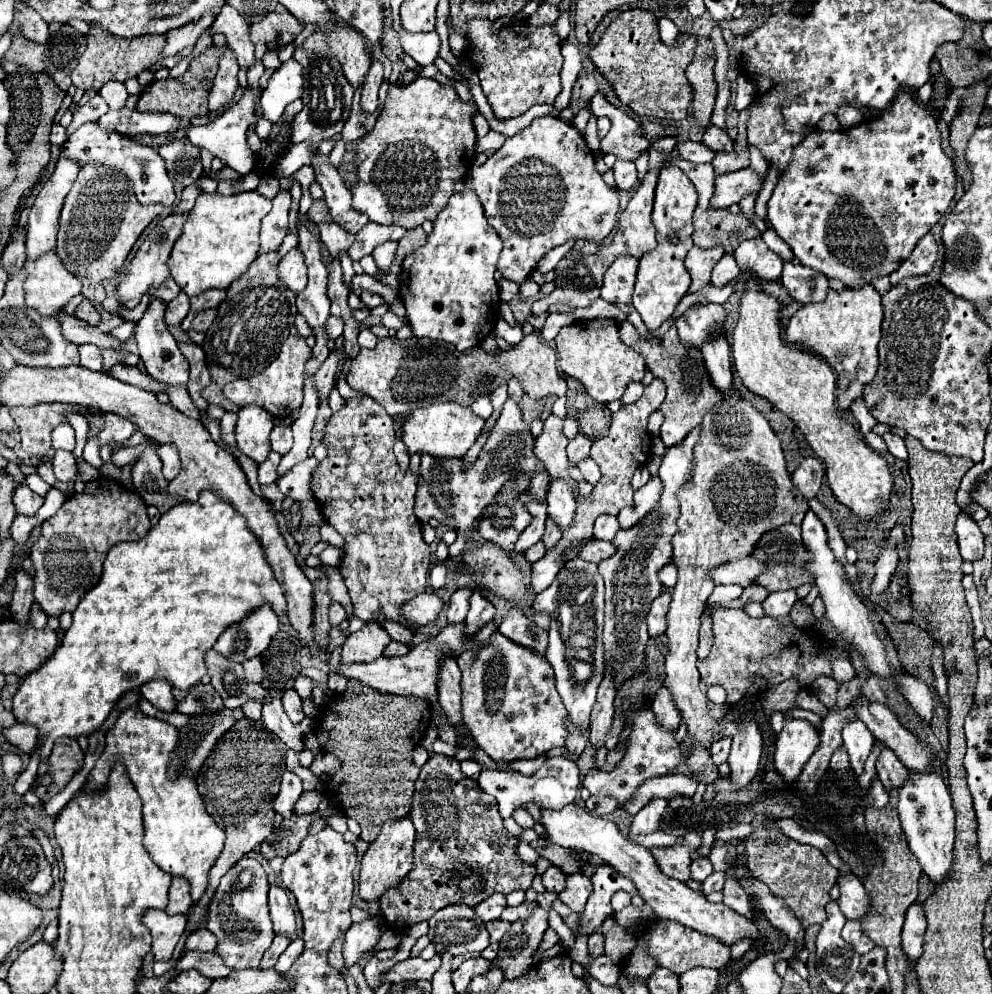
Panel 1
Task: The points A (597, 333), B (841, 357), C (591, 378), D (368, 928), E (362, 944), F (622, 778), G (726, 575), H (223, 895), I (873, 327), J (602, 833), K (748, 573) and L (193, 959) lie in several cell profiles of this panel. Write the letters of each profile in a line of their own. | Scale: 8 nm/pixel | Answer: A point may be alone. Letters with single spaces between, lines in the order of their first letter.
A C
B I
D E
F
G K
H
J
L

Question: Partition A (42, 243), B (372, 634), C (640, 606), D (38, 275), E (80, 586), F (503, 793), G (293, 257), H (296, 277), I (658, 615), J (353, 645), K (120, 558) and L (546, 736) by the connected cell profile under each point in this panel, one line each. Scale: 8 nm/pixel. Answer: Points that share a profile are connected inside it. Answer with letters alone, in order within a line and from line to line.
A
B J
C
D
E
F
G H
I
K
L

